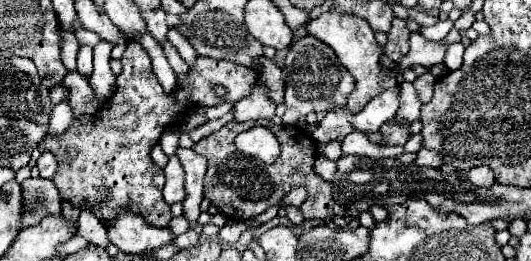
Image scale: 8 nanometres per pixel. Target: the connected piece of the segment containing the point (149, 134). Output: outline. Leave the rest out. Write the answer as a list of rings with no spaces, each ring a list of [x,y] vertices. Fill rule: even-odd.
[[[131,40],[121,62],[123,72],[117,76],[115,92],[103,102],[91,122],[83,124],[75,118],[63,134],[45,134],[39,150],[49,150],[57,156],[59,166],[53,182],[59,188],[61,198],[71,202],[75,208],[91,210],[103,224],[115,220],[125,208],[129,208],[143,216],[147,224],[167,228],[173,214],[171,206],[163,200],[165,172],[153,164],[149,156],[151,148],[159,144],[159,138],[167,128],[173,124],[181,126],[185,122],[187,112],[183,110],[199,106],[209,108],[225,100],[237,102],[249,96],[257,82],[257,72],[243,64],[197,56],[189,66],[187,80],[173,94],[165,94],[153,74],[151,58],[141,44]],[[217,86],[227,88],[223,98],[215,94]]]

